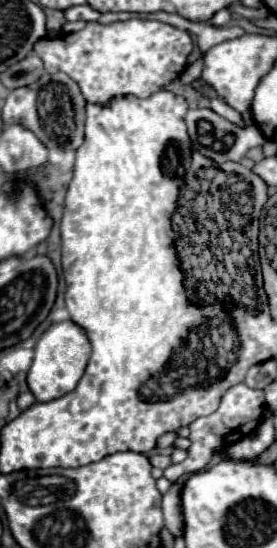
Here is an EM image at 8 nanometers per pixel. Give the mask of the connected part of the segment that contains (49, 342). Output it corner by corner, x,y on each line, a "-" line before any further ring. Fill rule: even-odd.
73,321
51,325
35,345
35,359
27,373
27,385
31,393
35,395
35,399
41,403
47,403
47,401
59,399
61,395
73,391
87,367
89,351
91,347
89,347
89,341
83,329
77,327

